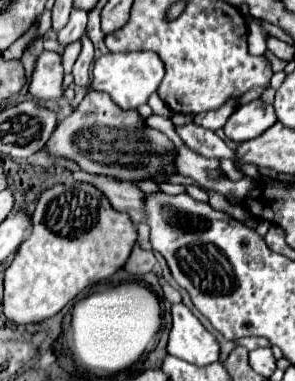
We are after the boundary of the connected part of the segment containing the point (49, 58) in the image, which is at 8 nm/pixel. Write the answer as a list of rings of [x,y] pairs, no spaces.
[[[43,52],[35,62],[29,92],[39,100],[55,100],[63,96],[61,82],[63,82],[61,56],[55,52]]]

